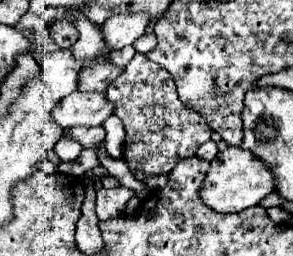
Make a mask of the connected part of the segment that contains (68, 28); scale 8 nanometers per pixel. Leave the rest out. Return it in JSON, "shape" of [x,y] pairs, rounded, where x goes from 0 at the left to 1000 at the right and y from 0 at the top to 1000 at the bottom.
{"shape":[[[195,78],[181,102],[174,102],[174,148],[188,156],[188,172],[201,188],[235,188],[263,164],[263,109],[242,78]]]}

